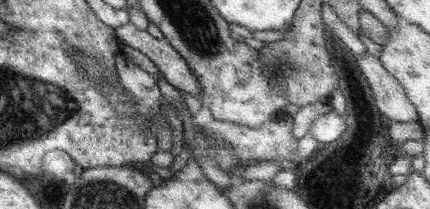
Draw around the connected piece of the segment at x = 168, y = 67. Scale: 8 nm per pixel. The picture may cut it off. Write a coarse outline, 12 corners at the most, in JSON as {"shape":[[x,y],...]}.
{"shape":[[134,23],[117,39],[145,54],[177,90],[201,97],[187,61]]}

